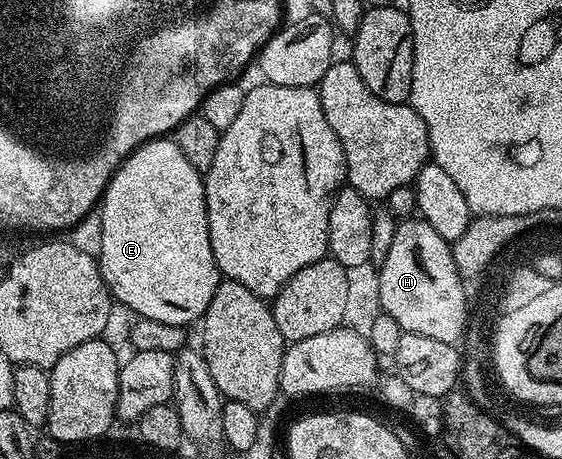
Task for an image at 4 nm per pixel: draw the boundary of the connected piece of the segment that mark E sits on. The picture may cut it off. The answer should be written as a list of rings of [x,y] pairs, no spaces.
[[[160,136],[150,142],[143,143],[138,150],[134,150],[129,157],[122,162],[122,165],[111,177],[111,183],[107,185],[101,199],[101,209],[98,211],[101,220],[101,248],[97,251],[97,261],[99,271],[105,280],[107,289],[111,292],[111,297],[116,303],[128,306],[132,310],[132,315],[149,320],[157,320],[161,324],[173,324],[174,326],[190,327],[190,322],[198,323],[203,314],[209,308],[213,296],[217,292],[221,275],[219,266],[213,256],[213,248],[209,240],[209,228],[207,227],[207,205],[203,195],[203,178],[201,174],[193,168],[192,164],[181,154],[181,149],[170,137]]]

